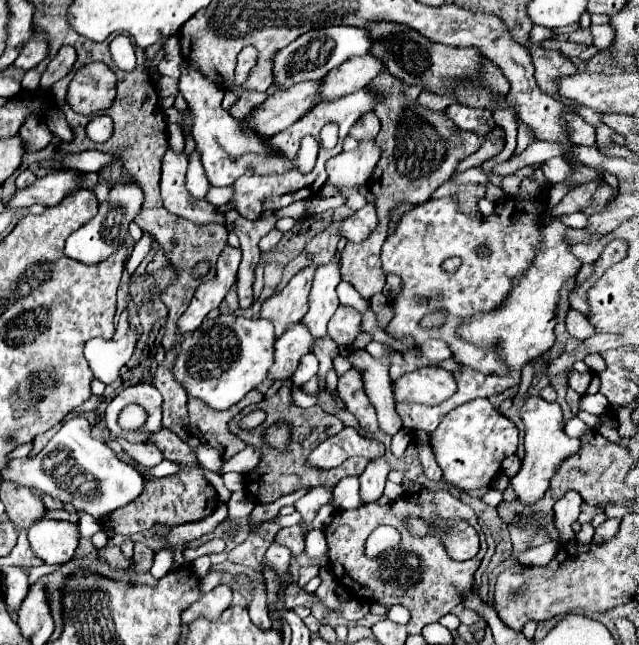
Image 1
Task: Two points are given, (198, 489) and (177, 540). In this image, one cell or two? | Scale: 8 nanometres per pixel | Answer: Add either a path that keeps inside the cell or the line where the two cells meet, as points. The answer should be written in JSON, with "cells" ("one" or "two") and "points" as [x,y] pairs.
{"cells":"two","points":[[172,527],[192,522],[199,522],[201,519],[207,518],[210,514],[212,514],[214,510],[216,510],[217,505],[219,503]]}

